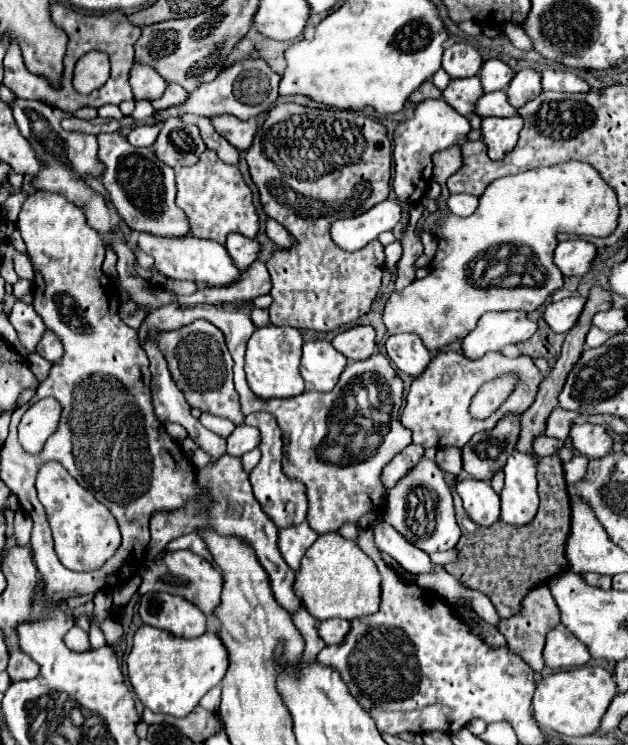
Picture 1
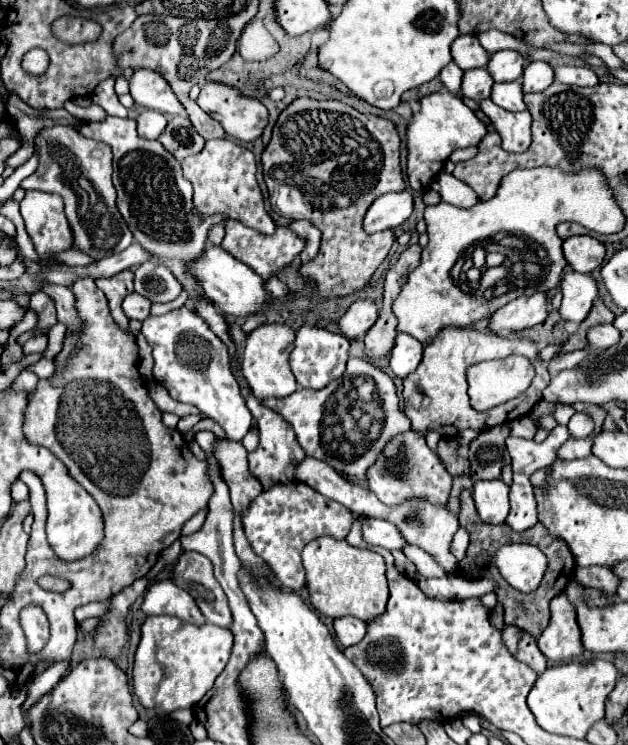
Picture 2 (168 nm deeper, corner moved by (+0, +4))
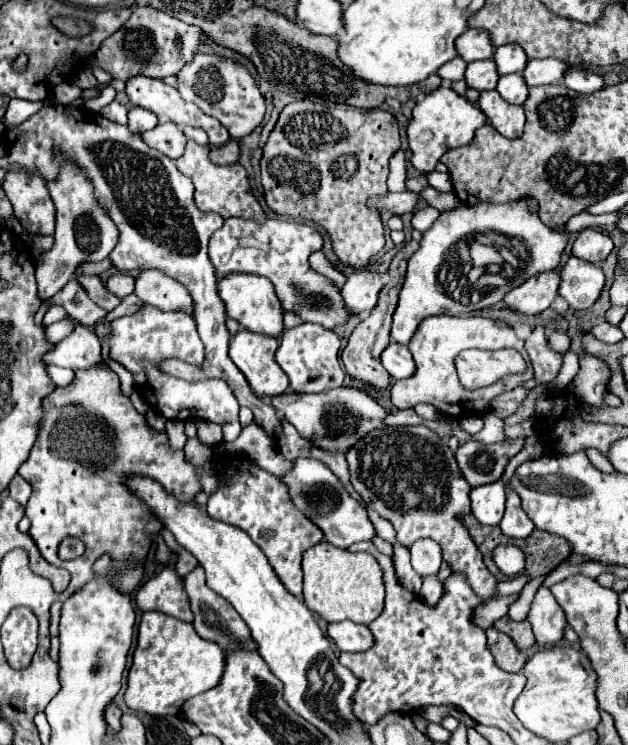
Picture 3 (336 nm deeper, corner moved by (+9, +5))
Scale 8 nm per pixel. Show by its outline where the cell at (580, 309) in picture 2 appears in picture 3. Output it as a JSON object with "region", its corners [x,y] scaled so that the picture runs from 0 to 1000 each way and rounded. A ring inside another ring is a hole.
{"region":[[[916,344],[893,360],[890,397],[896,397],[912,419],[935,416],[957,395],[963,370],[951,354],[928,352]]]}

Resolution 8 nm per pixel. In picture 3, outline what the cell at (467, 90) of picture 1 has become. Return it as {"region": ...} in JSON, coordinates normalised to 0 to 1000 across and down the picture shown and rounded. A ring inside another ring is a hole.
{"region":[[[766,81],[766,83],[744,86],[740,110],[744,110],[747,118],[756,118],[763,123],[769,123],[769,121],[788,121],[791,107],[795,107],[795,99],[788,94],[788,83]]]}

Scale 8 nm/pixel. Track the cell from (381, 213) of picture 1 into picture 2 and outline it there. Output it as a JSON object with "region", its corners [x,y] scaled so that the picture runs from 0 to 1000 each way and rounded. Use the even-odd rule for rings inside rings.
{"region":[[[650,256],[605,262],[583,286],[580,310],[602,313],[640,302],[656,289],[656,262]]]}

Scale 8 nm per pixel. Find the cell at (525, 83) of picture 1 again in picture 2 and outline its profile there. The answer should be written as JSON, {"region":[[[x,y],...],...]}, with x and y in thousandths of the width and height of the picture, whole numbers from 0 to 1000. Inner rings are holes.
{"region":[[[847,82],[838,87],[834,101],[831,101],[831,114],[834,125],[854,125],[866,122],[882,111],[882,90],[869,82]]]}

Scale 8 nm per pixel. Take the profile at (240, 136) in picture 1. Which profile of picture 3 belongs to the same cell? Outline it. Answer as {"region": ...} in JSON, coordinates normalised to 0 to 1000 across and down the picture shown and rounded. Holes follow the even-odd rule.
{"region":[[[311,72],[307,83],[291,89],[288,99],[282,102],[285,107],[285,126],[298,134],[314,140],[330,156],[346,158],[368,180],[371,188],[384,188],[393,180],[400,180],[419,161],[422,153],[422,134],[406,113],[406,107],[400,105],[400,99],[368,83],[358,81],[352,75],[330,75],[330,72]]]}

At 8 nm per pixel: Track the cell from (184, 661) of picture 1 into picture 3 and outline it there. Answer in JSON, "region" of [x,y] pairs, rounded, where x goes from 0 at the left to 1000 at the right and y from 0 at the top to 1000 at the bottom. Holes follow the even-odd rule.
{"region":[[[231,821],[221,838],[221,864],[212,878],[212,894],[202,907],[199,945],[209,953],[244,961],[282,958],[295,940],[336,926],[349,915],[355,894],[355,872],[342,862],[320,856],[304,838],[260,821]]]}

